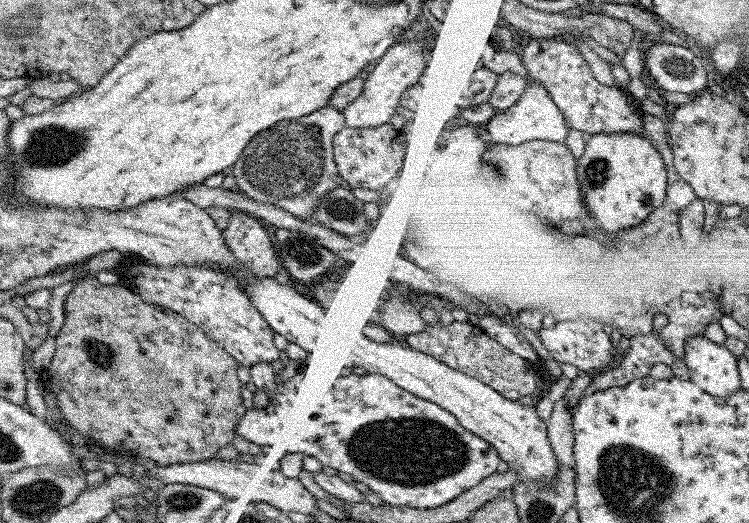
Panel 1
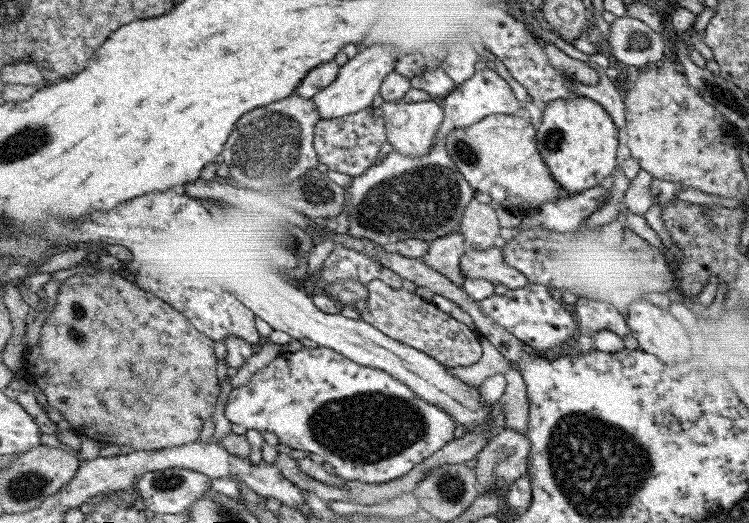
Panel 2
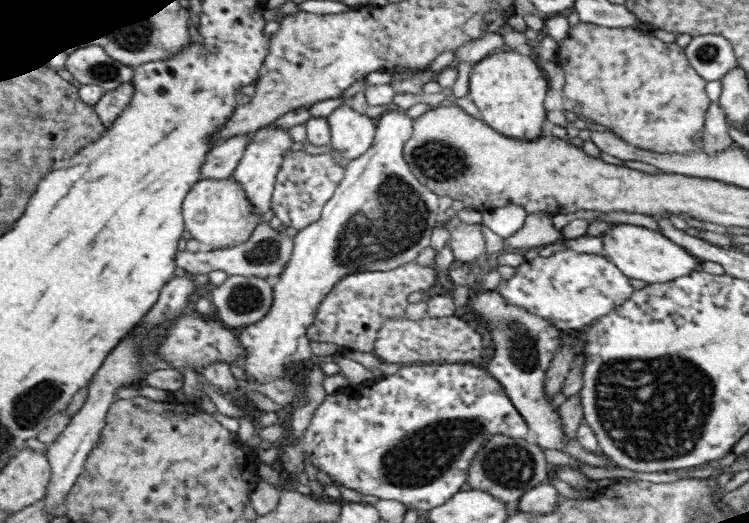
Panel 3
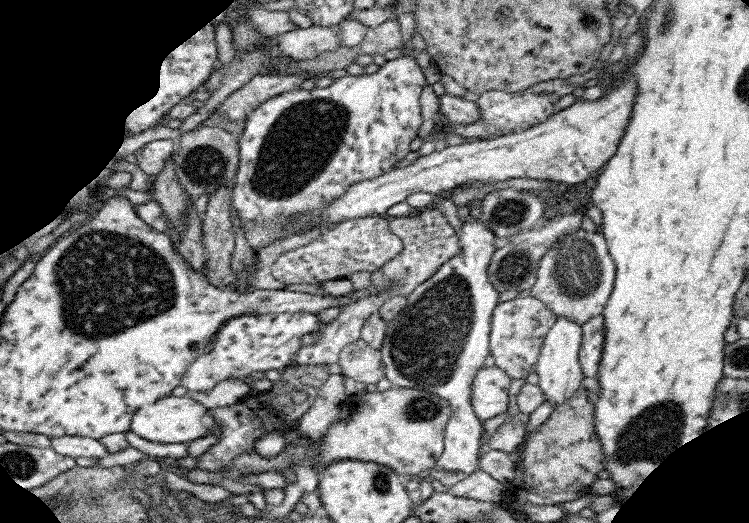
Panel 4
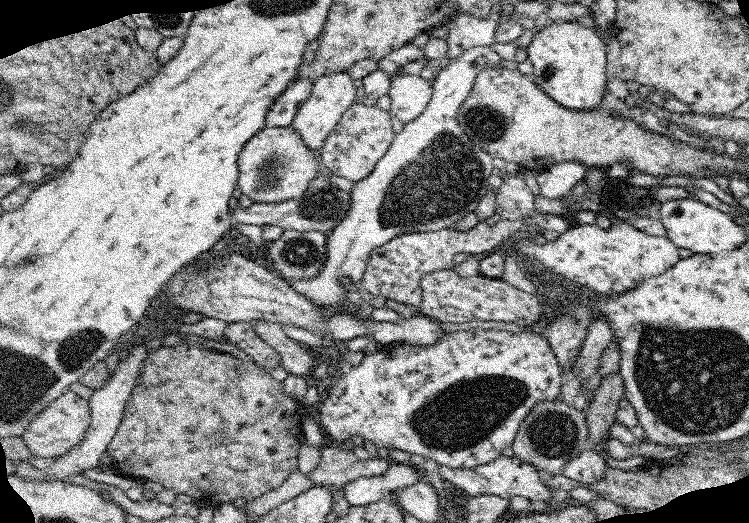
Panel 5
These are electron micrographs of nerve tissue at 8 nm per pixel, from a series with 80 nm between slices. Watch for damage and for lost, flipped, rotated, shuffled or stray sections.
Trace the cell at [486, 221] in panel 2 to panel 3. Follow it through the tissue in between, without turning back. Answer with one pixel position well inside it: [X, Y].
[467, 241]

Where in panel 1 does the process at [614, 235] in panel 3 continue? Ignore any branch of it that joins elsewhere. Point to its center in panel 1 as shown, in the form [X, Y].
[713, 367]

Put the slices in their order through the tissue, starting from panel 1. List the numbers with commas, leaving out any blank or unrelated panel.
1, 2, 4, 5, 3

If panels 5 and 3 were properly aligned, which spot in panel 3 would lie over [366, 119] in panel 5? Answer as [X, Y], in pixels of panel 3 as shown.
[310, 164]

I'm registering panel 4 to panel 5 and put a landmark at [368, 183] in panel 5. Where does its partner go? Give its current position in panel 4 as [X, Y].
[489, 305]

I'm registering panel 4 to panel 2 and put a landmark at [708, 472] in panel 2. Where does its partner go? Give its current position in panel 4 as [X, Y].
[33, 356]

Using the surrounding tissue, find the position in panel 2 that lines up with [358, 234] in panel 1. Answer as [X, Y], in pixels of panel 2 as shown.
[339, 221]

